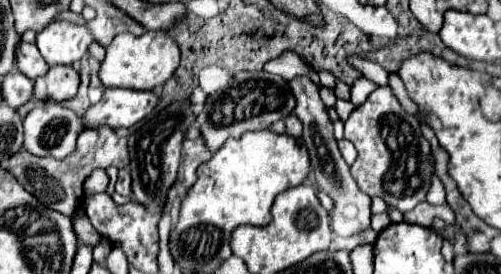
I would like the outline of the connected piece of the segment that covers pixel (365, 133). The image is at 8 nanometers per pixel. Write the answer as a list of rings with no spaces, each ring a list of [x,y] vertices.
[[[390,87],[374,89],[368,99],[352,111],[344,125],[344,133],[358,149],[358,159],[350,167],[350,173],[364,193],[382,197],[402,213],[414,209],[420,201],[426,201],[428,183],[434,175],[430,143],[424,139],[416,117],[404,111]]]

